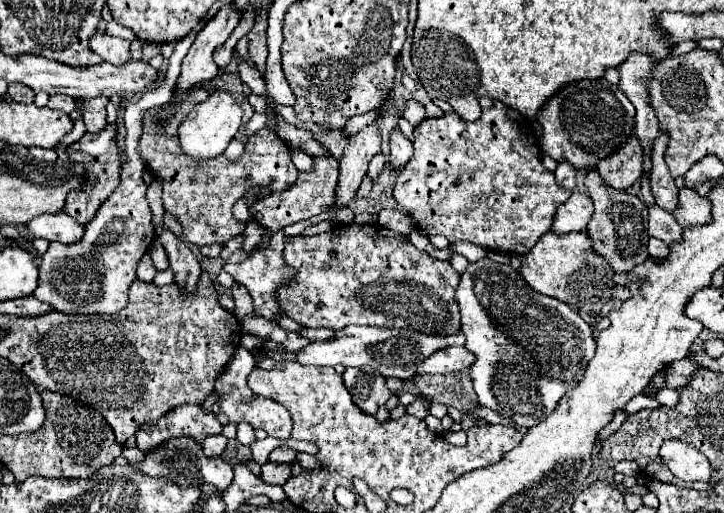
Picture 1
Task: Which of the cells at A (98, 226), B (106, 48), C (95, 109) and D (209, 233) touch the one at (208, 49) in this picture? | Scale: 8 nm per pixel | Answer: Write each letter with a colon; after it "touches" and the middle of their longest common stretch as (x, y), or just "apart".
A: touches (186, 54)
B: apart
C: apart
D: touches (189, 89)

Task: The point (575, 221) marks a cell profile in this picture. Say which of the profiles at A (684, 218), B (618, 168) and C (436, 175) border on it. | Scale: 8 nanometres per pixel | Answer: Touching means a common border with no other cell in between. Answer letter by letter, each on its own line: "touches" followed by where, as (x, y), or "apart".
A: apart
B: apart
C: touches (558, 208)

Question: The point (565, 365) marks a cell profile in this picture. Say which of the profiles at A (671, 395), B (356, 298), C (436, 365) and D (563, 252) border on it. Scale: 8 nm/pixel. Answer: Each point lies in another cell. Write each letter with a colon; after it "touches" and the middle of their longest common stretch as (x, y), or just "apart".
A: apart
B: touches (458, 302)
C: touches (473, 356)
D: touches (543, 292)

